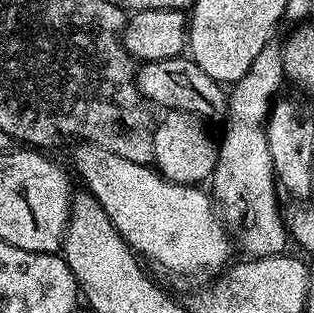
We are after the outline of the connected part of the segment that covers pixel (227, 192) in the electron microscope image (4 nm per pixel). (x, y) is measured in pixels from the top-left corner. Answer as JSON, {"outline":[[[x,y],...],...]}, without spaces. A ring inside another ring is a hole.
{"outline":[[[277,41],[267,42],[266,47],[252,60],[252,68],[244,72],[244,76],[236,83],[228,94],[226,103],[226,131],[218,142],[218,163],[214,169],[212,179],[212,198],[220,211],[223,223],[232,231],[233,241],[243,250],[243,255],[250,258],[263,258],[269,254],[281,254],[288,246],[288,222],[284,217],[284,210],[278,207],[280,187],[274,177],[272,168],[272,152],[268,152],[268,136],[266,135],[266,120],[270,117],[272,103],[279,97],[278,88],[284,84],[282,73],[282,47]]]}

